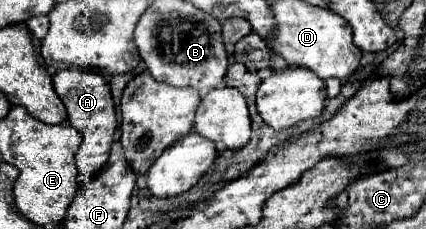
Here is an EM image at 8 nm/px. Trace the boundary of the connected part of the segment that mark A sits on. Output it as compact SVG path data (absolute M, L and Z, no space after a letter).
M63 69L53 77L53 85L67 109L67 121L81 133L81 139L83 139L81 147L77 151L77 157L75 157L77 171L81 175L93 177L105 167L105 163L109 159L109 149L113 143L113 133L117 129L115 105L111 99L109 83L105 81L103 75L93 73L93 71Z

